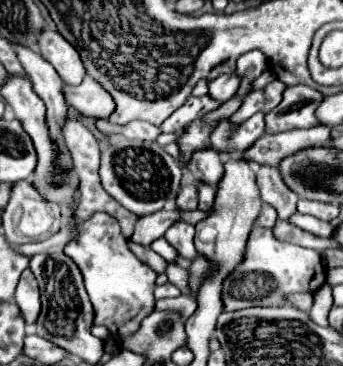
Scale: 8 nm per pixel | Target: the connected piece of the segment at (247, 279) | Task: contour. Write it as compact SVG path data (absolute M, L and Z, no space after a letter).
M254 226L244 262L224 282L224 310L250 306L282 306L288 292L316 292L326 282L326 268L318 252L274 238L272 230Z

